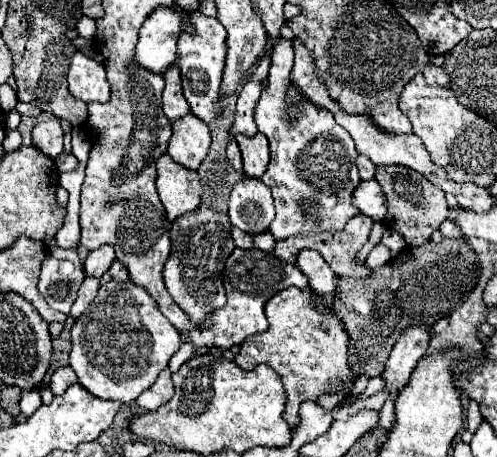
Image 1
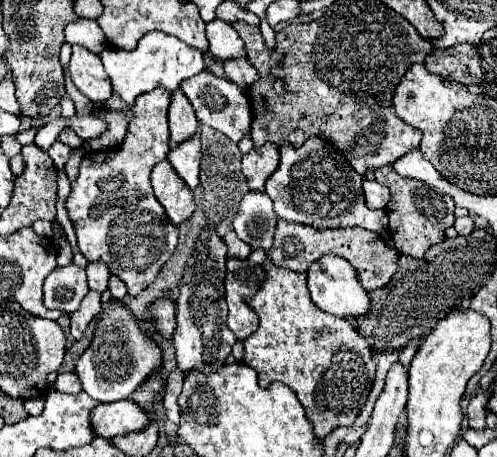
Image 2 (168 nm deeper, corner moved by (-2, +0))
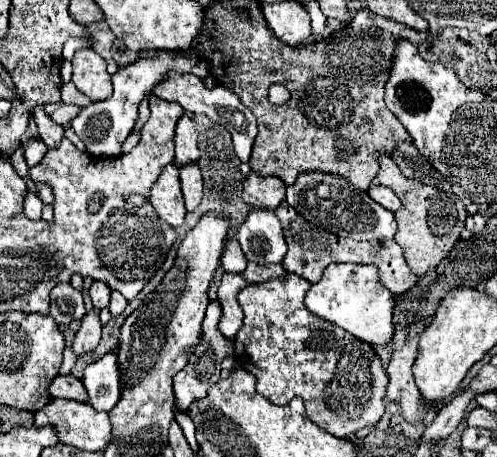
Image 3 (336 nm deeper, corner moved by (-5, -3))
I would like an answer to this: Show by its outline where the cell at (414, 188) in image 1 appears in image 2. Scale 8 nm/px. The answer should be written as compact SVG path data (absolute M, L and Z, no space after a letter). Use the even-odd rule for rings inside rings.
M383 166L375 172L375 180L385 184L391 190L391 202L387 204L387 216L389 216L389 236L399 250L399 254L411 256L411 258L423 258L427 248L433 244L439 244L439 240L445 240L445 230L453 226L455 222L455 204L451 196L439 194L433 186L423 184L413 178L403 178L395 172L391 166Z

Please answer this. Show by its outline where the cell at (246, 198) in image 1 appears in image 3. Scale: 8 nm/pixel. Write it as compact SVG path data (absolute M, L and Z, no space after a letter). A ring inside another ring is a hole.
M252 209L238 229L238 241L248 261L280 263L286 255L282 225L274 209Z

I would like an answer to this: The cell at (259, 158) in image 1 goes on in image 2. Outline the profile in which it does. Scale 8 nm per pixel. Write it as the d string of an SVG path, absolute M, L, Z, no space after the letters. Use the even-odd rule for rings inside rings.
M265 144L263 148L253 148L243 156L243 176L247 180L249 190L263 192L267 178L279 166L279 150L273 144Z

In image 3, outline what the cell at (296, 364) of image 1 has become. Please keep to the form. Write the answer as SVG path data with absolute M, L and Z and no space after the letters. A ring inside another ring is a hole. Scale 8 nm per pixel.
M286 273L280 279L270 279L266 283L248 285L238 293L238 303L244 311L244 325L236 333L236 361L242 369L256 377L256 391L264 395L274 405L286 405L292 397L302 397L306 405L306 415L324 431L334 437L354 435L362 427L376 425L384 415L384 395L388 389L388 375L382 367L376 351L346 333L342 327L312 315L304 305L304 295L310 283L294 273Z

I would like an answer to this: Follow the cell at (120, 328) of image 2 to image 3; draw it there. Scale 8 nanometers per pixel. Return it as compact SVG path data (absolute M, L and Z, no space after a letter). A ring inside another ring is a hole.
M118 347L108 351L102 359L84 369L82 379L88 391L88 403L96 411L110 411L122 397L120 383L120 365L118 365Z

